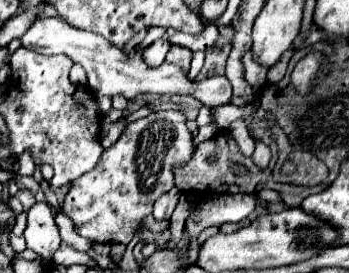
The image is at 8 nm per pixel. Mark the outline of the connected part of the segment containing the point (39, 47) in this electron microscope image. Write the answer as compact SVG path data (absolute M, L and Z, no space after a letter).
M35 19L33 27L21 37L21 47L27 47L31 51L43 53L43 55L55 55L55 53L63 53L67 57L73 59L73 63L83 65L83 69L87 71L89 77L89 89L101 97L101 95L123 95L127 99L133 99L139 93L153 93L153 95L187 95L193 97L197 101L201 101L205 107L213 109L219 105L227 105L233 89L227 77L223 75L211 75L205 77L201 81L191 81L181 67L171 65L171 63L163 63L161 67L147 67L145 61L141 59L141 53L137 51L131 57L127 57L119 47L115 47L111 41L107 41L101 35L89 33L89 31L81 31L71 27L69 23L63 23L61 19Z

